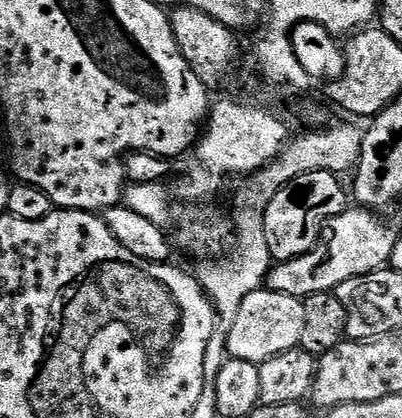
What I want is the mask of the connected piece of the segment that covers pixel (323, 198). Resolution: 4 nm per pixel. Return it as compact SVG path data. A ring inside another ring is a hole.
M307 172L275 192L263 215L265 239L269 242L274 263L295 260L299 256L310 254L317 247L321 233L330 220L342 214L350 205L351 198L346 183L344 186L341 182L344 181L331 172Z

